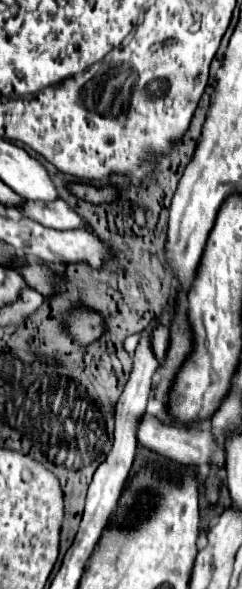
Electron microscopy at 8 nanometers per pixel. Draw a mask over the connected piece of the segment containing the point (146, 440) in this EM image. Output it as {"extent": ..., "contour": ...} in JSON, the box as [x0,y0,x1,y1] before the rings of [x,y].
{"extent":[136,414,226,466],"contour":[[[144,414],[136,436],[138,436],[138,442],[142,446],[146,446],[152,452],[156,452],[156,454],[160,454],[172,462],[178,462],[178,464],[204,466],[210,462],[222,464],[226,460],[224,452],[220,448],[216,448],[216,440],[212,438],[210,430],[206,430],[206,428],[204,430],[186,430],[186,428],[178,428],[178,426],[166,426],[158,418],[154,418],[152,414]]]}

